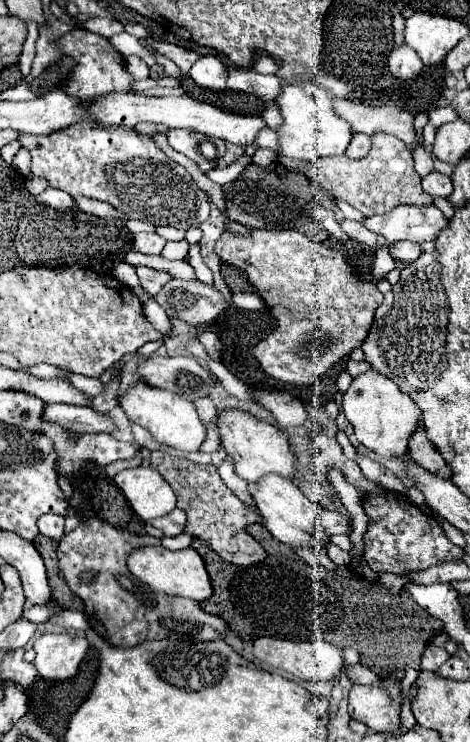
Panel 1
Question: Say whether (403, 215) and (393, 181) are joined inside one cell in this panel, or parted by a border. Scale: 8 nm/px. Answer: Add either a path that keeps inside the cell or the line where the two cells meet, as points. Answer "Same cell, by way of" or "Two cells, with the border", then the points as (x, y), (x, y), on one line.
Two cells, with the border (365, 217), (385, 214), (386, 212), (390, 212), (390, 210), (393, 210), (394, 208), (401, 206), (402, 204), (409, 204), (414, 206), (433, 205)

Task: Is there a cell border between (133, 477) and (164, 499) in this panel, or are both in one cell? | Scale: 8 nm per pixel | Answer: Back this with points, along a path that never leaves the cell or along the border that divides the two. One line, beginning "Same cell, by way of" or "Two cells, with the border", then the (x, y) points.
Same cell, by way of (144, 497)

